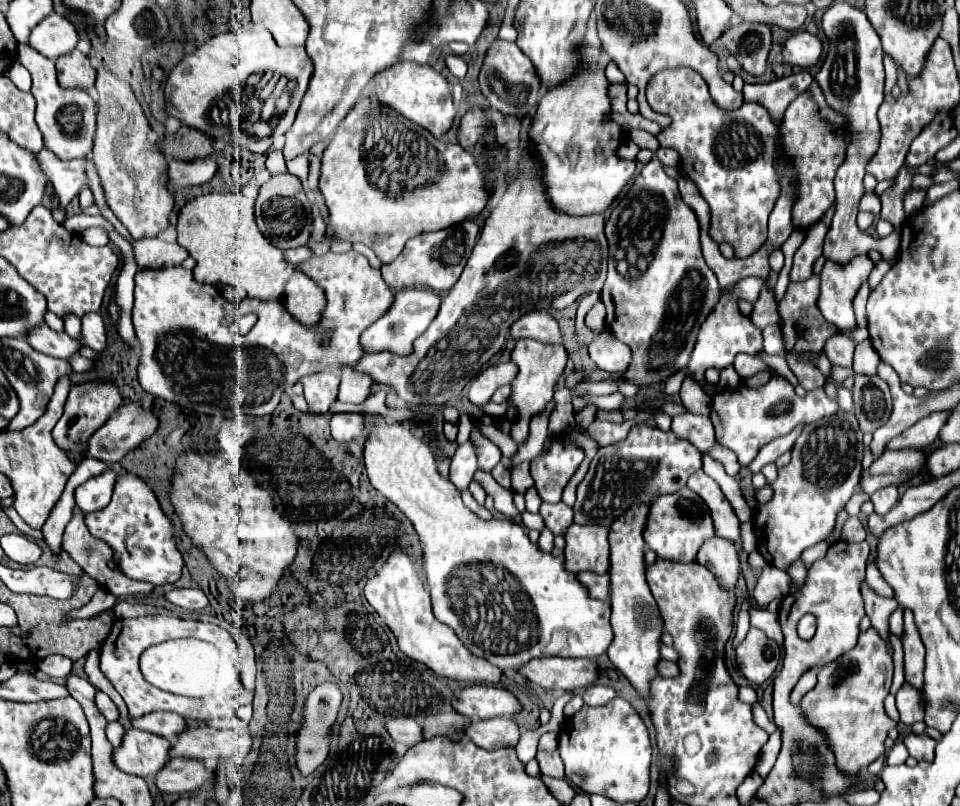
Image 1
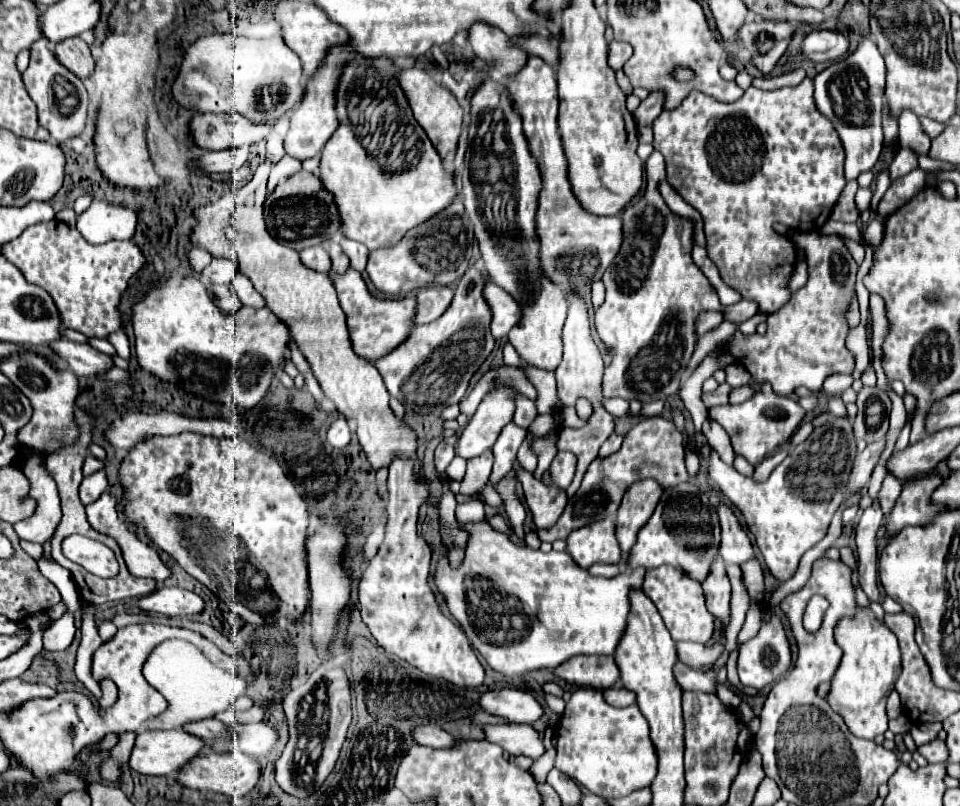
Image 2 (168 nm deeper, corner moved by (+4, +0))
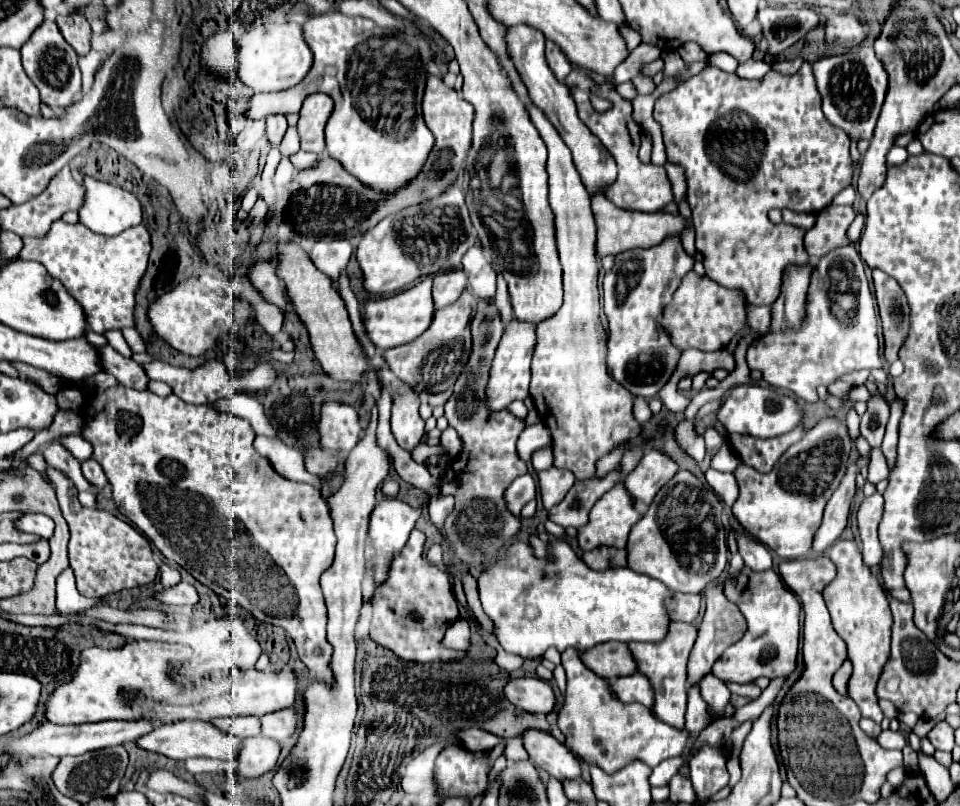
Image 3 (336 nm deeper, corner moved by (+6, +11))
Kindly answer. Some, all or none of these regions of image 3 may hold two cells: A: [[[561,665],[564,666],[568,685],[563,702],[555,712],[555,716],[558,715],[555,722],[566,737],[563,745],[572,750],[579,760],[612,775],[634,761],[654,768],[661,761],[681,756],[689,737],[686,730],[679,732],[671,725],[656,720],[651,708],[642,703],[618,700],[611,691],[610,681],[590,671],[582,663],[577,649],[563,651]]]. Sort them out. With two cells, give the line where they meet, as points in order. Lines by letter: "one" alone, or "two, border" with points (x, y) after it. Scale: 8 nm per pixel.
A: one

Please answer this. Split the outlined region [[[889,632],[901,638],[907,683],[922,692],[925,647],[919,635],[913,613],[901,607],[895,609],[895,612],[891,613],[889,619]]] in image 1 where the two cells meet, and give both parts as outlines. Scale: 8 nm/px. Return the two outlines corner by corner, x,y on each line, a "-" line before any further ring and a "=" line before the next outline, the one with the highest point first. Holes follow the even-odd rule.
899,607
895,609
894,613
891,613
889,632
894,634
894,636
898,636
898,638
903,638
903,608
=
903,609
903,638
901,638
904,651
904,672
907,683
911,687
923,691
923,671
925,660
925,647
919,635
913,613

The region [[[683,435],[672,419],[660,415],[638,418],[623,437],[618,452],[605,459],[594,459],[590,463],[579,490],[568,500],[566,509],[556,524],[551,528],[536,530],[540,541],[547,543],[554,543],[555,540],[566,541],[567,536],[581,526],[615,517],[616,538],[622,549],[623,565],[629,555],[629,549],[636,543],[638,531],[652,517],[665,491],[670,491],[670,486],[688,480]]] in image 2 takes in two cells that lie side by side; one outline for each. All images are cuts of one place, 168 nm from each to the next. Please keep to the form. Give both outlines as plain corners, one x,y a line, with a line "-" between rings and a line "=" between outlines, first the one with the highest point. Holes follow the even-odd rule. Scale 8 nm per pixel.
653,416
632,423
631,429
623,437
621,448
605,459
594,459
587,468
579,490
567,502
556,524
551,528
537,529
541,542
554,543
555,540
567,540
573,530
587,526
597,520
617,515
624,493
633,482
640,479
656,479
665,491
670,486
682,484
688,480
683,447
683,433
679,432
672,419
=
650,478
633,482
624,493
615,515
616,538
623,553
622,565
629,555
629,549
636,543
638,531
652,517
664,494
662,485
656,479

